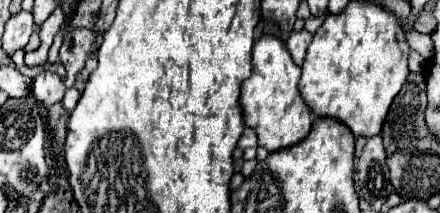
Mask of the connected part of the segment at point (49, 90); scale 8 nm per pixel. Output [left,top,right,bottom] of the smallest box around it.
[32,69,66,107]

